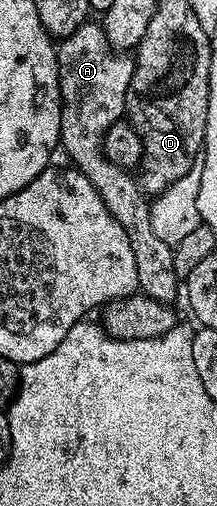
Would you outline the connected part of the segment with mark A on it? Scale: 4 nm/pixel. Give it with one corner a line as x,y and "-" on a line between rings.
87,20
82,23
76,32
72,32
66,38
57,43
58,51
58,83
60,84
60,96
62,97
62,136
60,139
61,149
66,149
66,154
71,158
73,169
82,173
96,188
100,200
108,208
108,212
124,228
128,236
128,244
132,244
132,256
136,256
136,280
138,281
138,290
146,294
152,300
165,302
167,304
177,303
180,298
180,275
176,272
174,263
174,252
172,247
156,232
152,232
152,216
150,215
150,202
144,193
139,179
134,178
129,169
120,167
106,158
106,152
102,148
102,141
106,132
114,122
123,121
127,113
126,93
130,90
131,74
134,71
133,61
129,57
121,58
121,53
115,52
110,43
106,41
106,32
101,25
98,26
93,20

